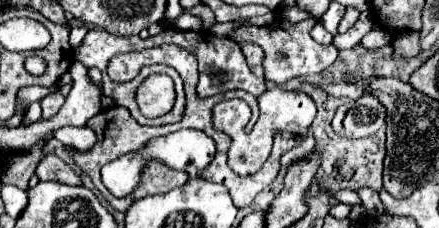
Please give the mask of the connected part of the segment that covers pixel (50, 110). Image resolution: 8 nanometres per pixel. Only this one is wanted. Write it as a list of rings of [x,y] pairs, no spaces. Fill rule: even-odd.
[[[54,92],[46,98],[42,98],[42,118],[52,118],[64,104],[64,96],[60,92]]]

